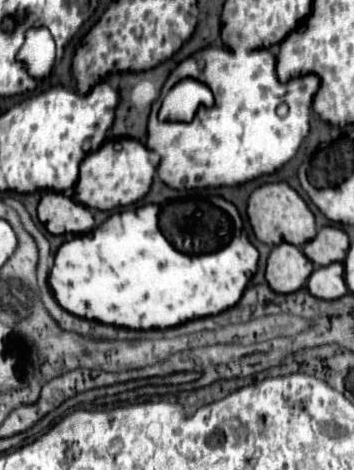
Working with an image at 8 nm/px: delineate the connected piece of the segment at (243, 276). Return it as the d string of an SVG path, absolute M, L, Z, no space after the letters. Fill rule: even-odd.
M199 196L199 198L189 198L189 200L173 200L173 202L167 202L163 206L159 206L159 204L147 204L147 206L135 208L135 210L125 210L125 212L119 212L119 214L109 216L99 228L91 230L89 234L75 236L73 240L65 242L57 250L57 254L55 254L55 266L53 266L51 276L49 276L49 286L53 288L53 294L55 294L55 300L59 302L59 306L65 308L67 312L79 316L79 318L97 320L97 322L103 322L103 324L123 326L123 328L131 328L131 330L171 328L171 326L179 326L179 324L185 324L189 320L195 320L195 318L219 314L219 312L235 306L239 302L243 290L247 288L249 280L257 272L257 260L259 260L259 252L249 242L247 234L243 232L243 224L241 224L241 216L239 216L237 208L229 200L225 200L221 196L205 196L205 198Z

